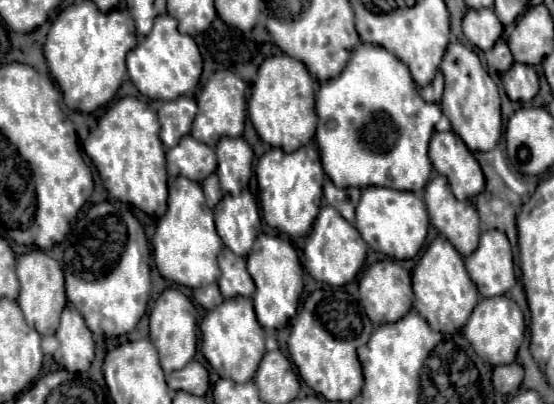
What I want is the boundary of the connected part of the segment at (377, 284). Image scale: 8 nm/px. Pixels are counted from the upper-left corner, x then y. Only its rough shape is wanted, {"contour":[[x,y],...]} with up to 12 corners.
{"contour":[[373,263],[359,281],[367,317],[395,323],[413,303],[411,275]]}

